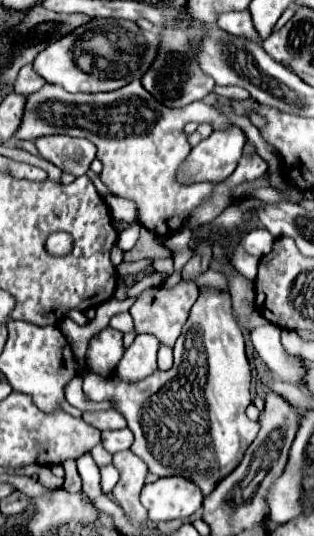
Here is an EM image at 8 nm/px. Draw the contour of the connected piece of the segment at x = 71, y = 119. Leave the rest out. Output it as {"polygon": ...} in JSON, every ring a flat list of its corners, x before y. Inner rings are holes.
{"polygon":[[132,81,126,87,110,93,66,93,60,85,46,83,38,93,32,93,26,97,22,125,18,127,16,139,20,141,34,141,44,135,72,135,72,137,86,137,98,147,98,159,102,163,100,179,102,183,118,197,126,197,136,201,138,205,138,217,140,223,154,231,156,235,172,235,178,229,182,229,184,221,188,219,190,211,196,209,214,189,214,185,196,183,196,185,180,185,176,181,176,169,191,152,192,146,186,141,184,123,186,121,196,123,210,123,210,125,232,125,228,117,224,117,218,109,204,101,196,101,186,105,184,109,170,109,160,105,144,87,140,81]]}

